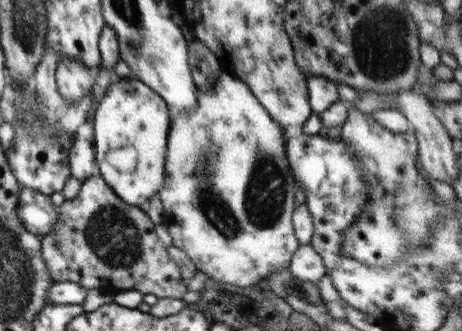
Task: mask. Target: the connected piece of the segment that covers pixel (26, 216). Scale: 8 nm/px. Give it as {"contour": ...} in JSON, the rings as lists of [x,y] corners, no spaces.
{"contour":[[[23,188],[17,214],[27,231],[43,236],[54,228],[58,218],[58,209],[53,206],[49,196],[33,189]]]}

